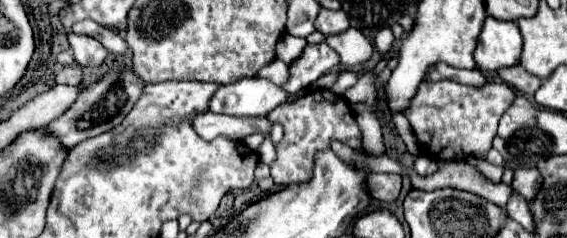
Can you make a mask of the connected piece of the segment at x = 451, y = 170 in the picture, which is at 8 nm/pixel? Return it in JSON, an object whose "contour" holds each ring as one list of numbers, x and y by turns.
{"contour":[[439,161,439,169,429,175,429,177,411,177,413,187,419,189,441,189,441,187,457,187,463,191,471,191,477,193,479,197,495,203,497,207,507,207,509,197,513,195,511,187,507,187,505,183,491,183,487,177,483,177,477,169,469,167,469,165,461,165,461,163,443,163]]}

